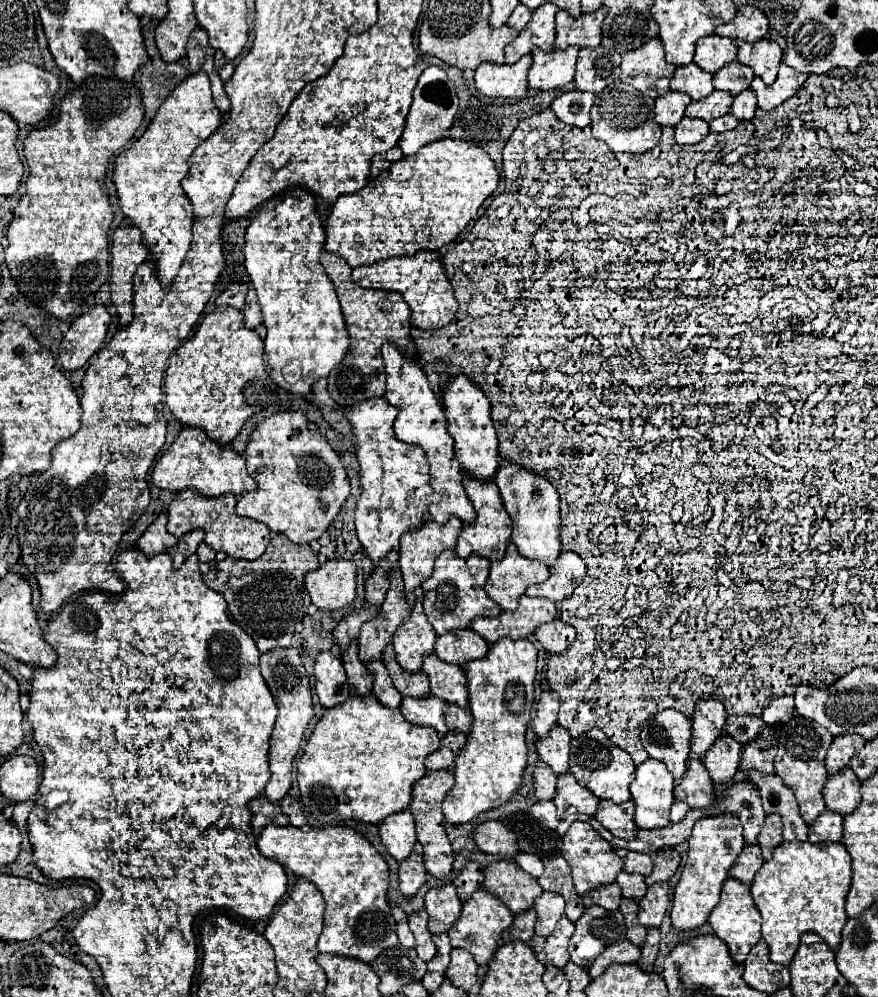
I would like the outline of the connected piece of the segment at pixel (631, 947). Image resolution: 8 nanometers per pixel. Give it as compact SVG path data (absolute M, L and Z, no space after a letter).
M628 940L618 942L608 946L590 966L590 978L598 978L612 962L620 962L620 964L630 964L630 962L638 962L640 958L640 948Z

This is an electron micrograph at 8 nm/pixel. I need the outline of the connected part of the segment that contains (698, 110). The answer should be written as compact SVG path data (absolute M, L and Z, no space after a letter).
M714 90L710 96L690 102L686 108L686 116L702 118L702 120L710 122L710 120L720 118L726 112L730 112L730 106L732 106L732 94L722 92L722 90Z

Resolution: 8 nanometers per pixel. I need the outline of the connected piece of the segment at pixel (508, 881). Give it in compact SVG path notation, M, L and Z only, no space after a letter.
M496 860L486 866L484 888L500 898L512 914L532 908L534 900L542 894L536 878L524 872L514 860Z

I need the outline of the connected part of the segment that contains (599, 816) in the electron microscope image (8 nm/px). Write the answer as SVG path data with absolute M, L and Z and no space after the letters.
M600 800L594 818L610 830L616 838L634 840L636 824L634 824L634 802L628 800L624 804L614 804L610 800Z

